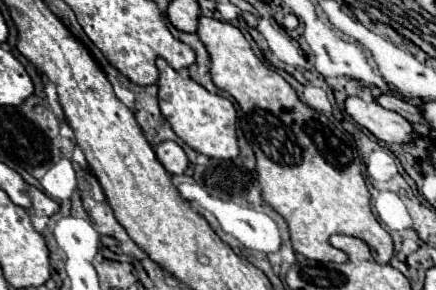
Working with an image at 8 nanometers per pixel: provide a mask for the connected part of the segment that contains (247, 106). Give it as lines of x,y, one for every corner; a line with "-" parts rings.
201,17
197,35
209,51
213,83
219,89
227,91
229,95
233,95
243,111
241,125
243,125
245,139
249,141
257,157
257,179
263,189
263,199
287,221
293,249
305,255
307,259
315,259
323,264
343,263
345,253
341,249
335,249
329,243
331,235
343,233
343,235
353,235
363,239
371,247
377,263
389,263
393,257
393,239
371,211
371,193
361,175
361,167
359,167
361,159
357,153
355,139
347,131
337,129
321,111
315,111
309,105
305,105
297,97
295,89
277,71
267,67
253,53
249,41
231,23

